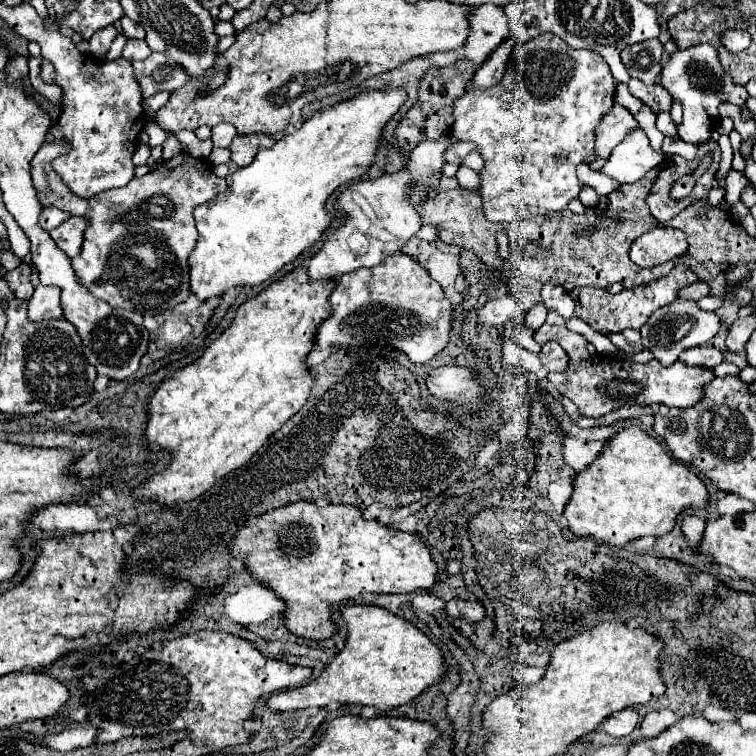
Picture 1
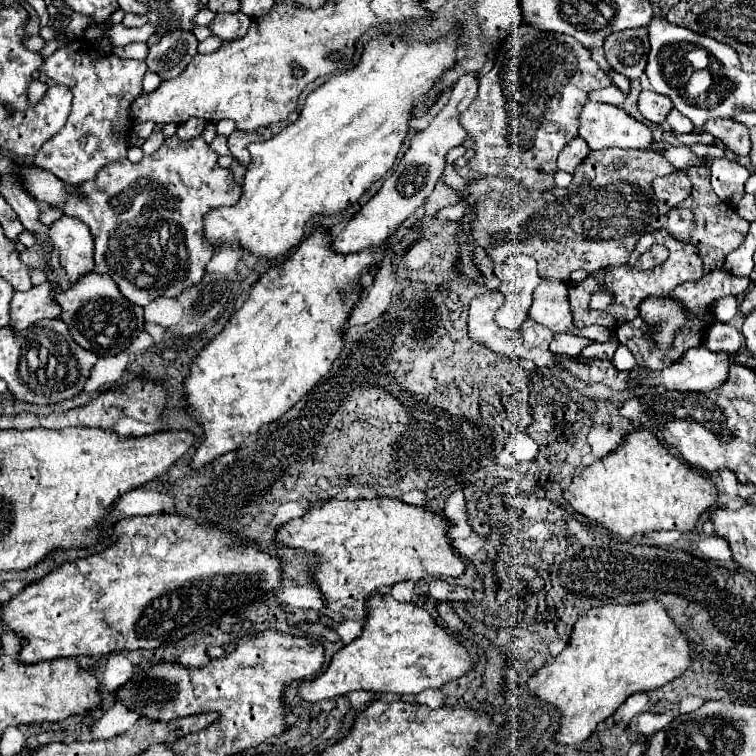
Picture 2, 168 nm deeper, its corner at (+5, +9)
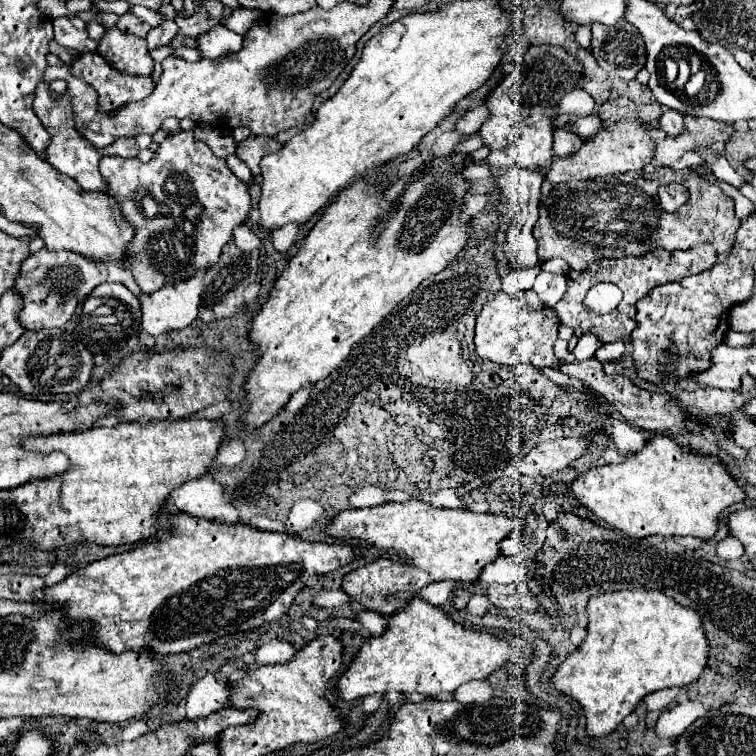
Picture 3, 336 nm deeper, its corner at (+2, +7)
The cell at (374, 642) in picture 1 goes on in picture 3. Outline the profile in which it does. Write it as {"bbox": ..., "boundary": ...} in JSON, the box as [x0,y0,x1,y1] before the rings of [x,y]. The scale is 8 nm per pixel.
{"bbox":[335,598,513,700],"boundary":[[[411,598],[405,608],[389,616],[387,628],[381,636],[369,638],[347,672],[335,686],[335,696],[341,700],[355,700],[361,696],[395,690],[401,694],[419,692],[427,698],[453,694],[463,682],[485,680],[497,670],[513,648],[505,640],[497,640],[487,632],[475,632],[455,624],[441,608],[431,606],[421,598]]]}

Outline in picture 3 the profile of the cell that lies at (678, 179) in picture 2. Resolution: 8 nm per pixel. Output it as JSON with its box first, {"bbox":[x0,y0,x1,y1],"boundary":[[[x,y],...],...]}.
{"bbox":[659,184,689,212],"boundary":[[[669,184],[669,186],[661,186],[659,188],[659,200],[661,200],[661,208],[667,212],[675,212],[677,208],[681,208],[681,204],[685,204],[685,200],[689,200],[689,192],[683,184]]]}

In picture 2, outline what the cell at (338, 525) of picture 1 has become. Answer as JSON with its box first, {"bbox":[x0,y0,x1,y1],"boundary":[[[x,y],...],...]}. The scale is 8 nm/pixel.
{"bbox":[276,498,466,620],"boundary":[[[374,498],[374,500],[326,500],[324,506],[310,508],[302,518],[290,520],[286,526],[278,530],[276,542],[300,548],[308,552],[318,552],[318,564],[314,566],[314,582],[320,584],[320,592],[326,598],[326,606],[334,612],[340,612],[342,618],[364,620],[366,618],[366,602],[380,588],[390,588],[404,580],[422,580],[426,576],[432,578],[458,578],[466,572],[464,560],[454,550],[452,540],[448,538],[450,522],[446,516],[436,514],[426,508],[410,506],[398,498]]]}

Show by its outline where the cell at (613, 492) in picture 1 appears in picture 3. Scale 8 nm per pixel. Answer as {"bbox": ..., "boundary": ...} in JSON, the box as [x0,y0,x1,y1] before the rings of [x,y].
{"bbox":[571,434,745,540],"boundary":[[[663,434],[651,436],[643,450],[629,454],[621,464],[599,466],[579,474],[571,484],[571,494],[597,518],[633,538],[659,534],[665,538],[693,536],[701,540],[717,532],[717,516],[727,506],[745,498],[743,488],[717,458],[683,452],[675,440]]]}

